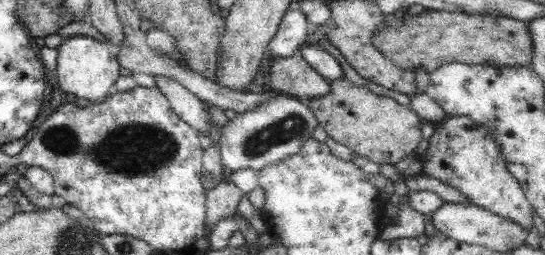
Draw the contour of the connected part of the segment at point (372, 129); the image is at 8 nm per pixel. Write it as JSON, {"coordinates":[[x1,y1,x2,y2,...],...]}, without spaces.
{"coordinates":[[346,76,330,82,330,92,320,98,312,98,308,108,332,140,344,144,356,156,380,166,400,164,400,160,414,154,416,146,422,142,422,118,412,108,398,104,394,98,372,94,366,86,356,86]]}

